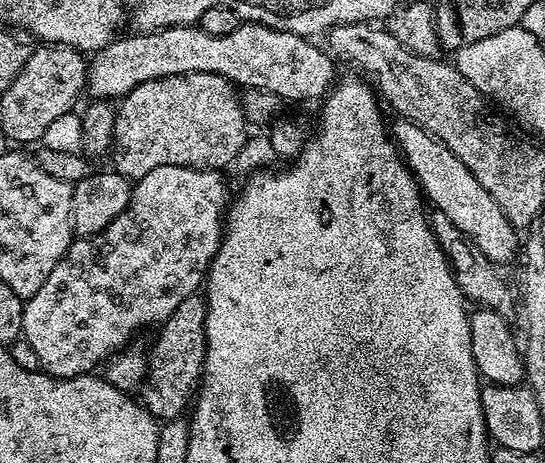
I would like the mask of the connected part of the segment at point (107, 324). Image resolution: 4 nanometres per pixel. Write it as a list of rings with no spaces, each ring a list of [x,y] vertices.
[[[185,166],[154,168],[154,172],[146,172],[146,176],[142,176],[133,185],[132,195],[126,208],[102,233],[77,237],[68,245],[68,251],[64,253],[62,260],[58,260],[54,272],[50,272],[50,276],[46,276],[46,284],[42,284],[42,288],[38,288],[38,292],[34,292],[34,296],[27,298],[24,303],[22,336],[30,344],[30,348],[34,348],[40,361],[40,370],[43,373],[52,378],[77,378],[79,374],[93,373],[97,369],[95,366],[103,367],[109,358],[125,349],[131,343],[128,341],[139,330],[144,330],[147,326],[159,327],[172,315],[174,308],[178,308],[178,304],[182,304],[182,300],[197,293],[205,285],[208,277],[208,265],[214,260],[220,247],[220,240],[224,236],[224,219],[230,205],[230,193],[228,194],[228,186],[224,183],[224,176],[218,170],[195,170]]]

